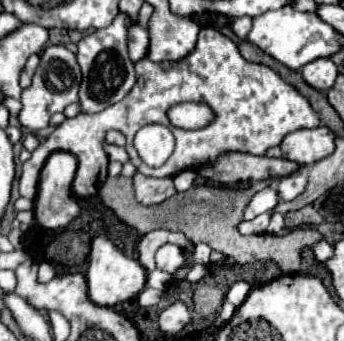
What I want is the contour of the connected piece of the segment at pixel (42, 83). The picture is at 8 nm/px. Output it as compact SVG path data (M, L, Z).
M64 45L46 47L46 69L36 69L32 85L22 91L22 99L20 99L22 111L18 115L20 125L30 131L48 127L48 121L56 111L64 111L70 103L78 103L80 81L82 81L82 73L80 73L76 55Z

